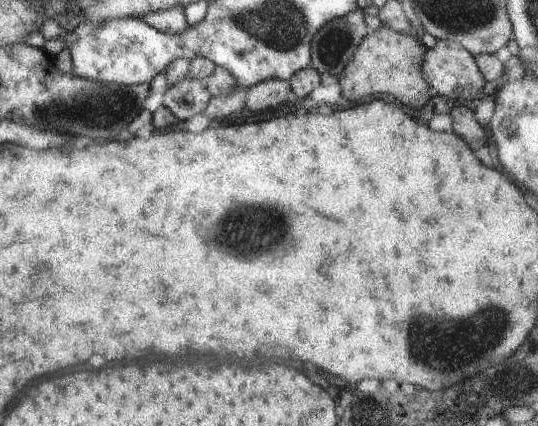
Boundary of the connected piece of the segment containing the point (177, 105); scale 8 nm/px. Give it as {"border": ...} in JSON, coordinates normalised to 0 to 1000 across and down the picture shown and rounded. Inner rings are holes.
{"border":[[[336,183],[301,223],[301,251],[310,254],[338,289],[372,268],[385,251],[390,223],[368,185]]]}

